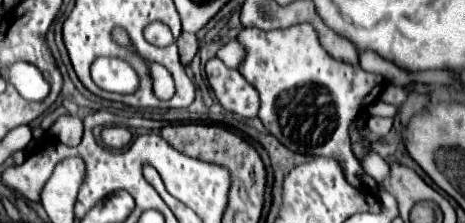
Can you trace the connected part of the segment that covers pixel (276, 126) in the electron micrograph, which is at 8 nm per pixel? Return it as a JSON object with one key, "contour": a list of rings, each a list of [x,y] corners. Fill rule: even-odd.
{"contour":[[[292,25],[288,29],[272,29],[272,31],[256,31],[256,29],[242,29],[236,37],[240,45],[244,47],[246,55],[240,63],[238,71],[242,77],[260,93],[260,119],[264,127],[288,149],[296,153],[310,153],[310,155],[322,155],[322,157],[334,157],[340,161],[348,181],[357,189],[366,186],[372,191],[377,191],[377,183],[372,177],[368,177],[360,169],[360,161],[354,157],[350,149],[350,137],[348,129],[354,123],[354,119],[365,111],[373,98],[378,97],[384,87],[384,77],[368,73],[360,67],[352,67],[348,63],[340,63],[338,59],[330,57],[318,43],[316,31],[312,25]]]}

